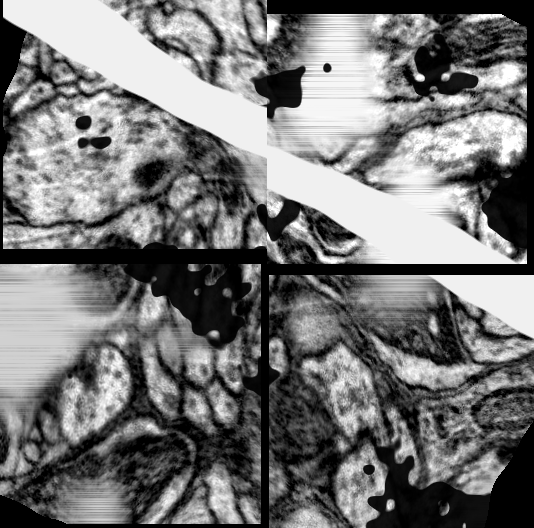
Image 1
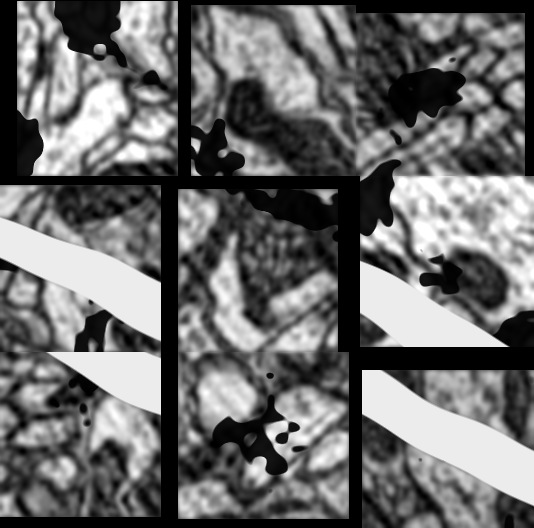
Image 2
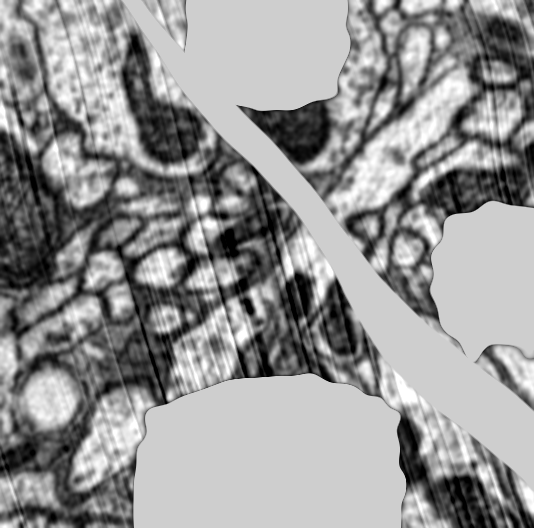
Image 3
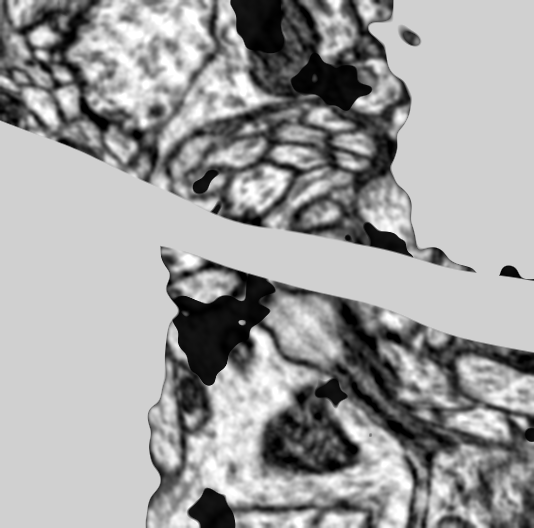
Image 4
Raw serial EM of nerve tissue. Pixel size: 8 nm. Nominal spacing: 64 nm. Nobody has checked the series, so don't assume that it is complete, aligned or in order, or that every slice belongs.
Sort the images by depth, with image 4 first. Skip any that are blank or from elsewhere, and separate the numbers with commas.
4, 1, 2, 3

